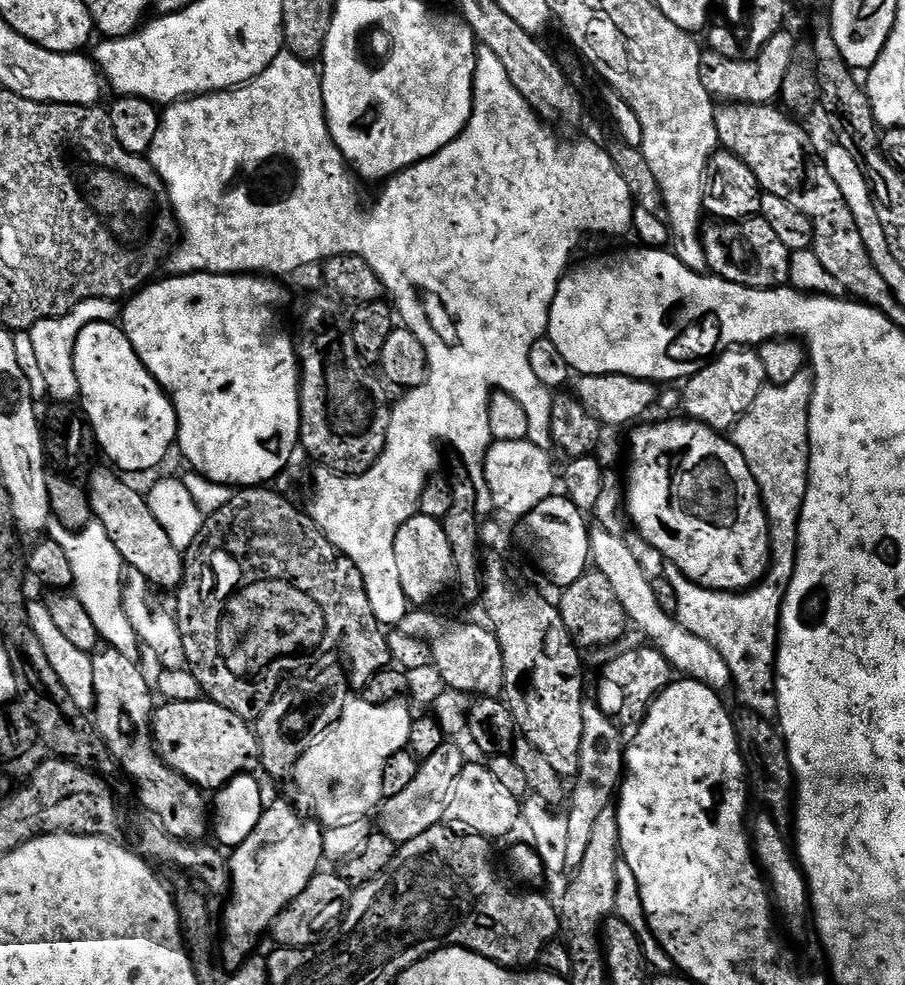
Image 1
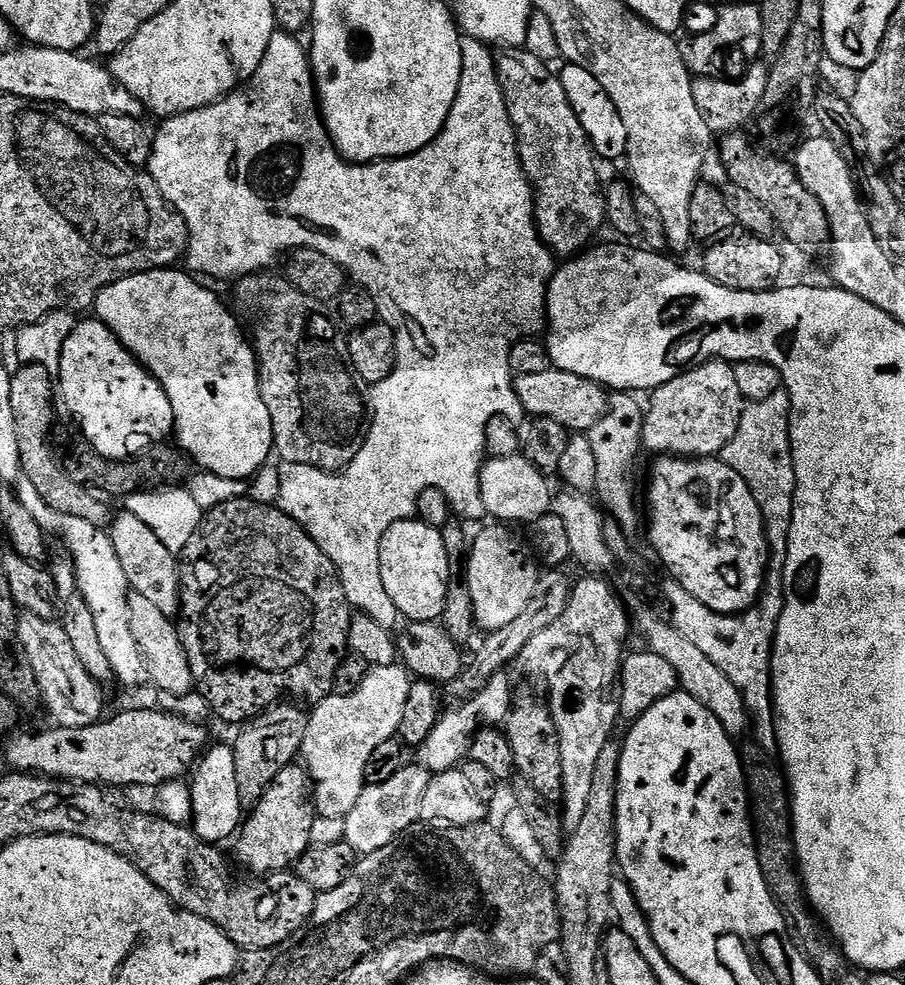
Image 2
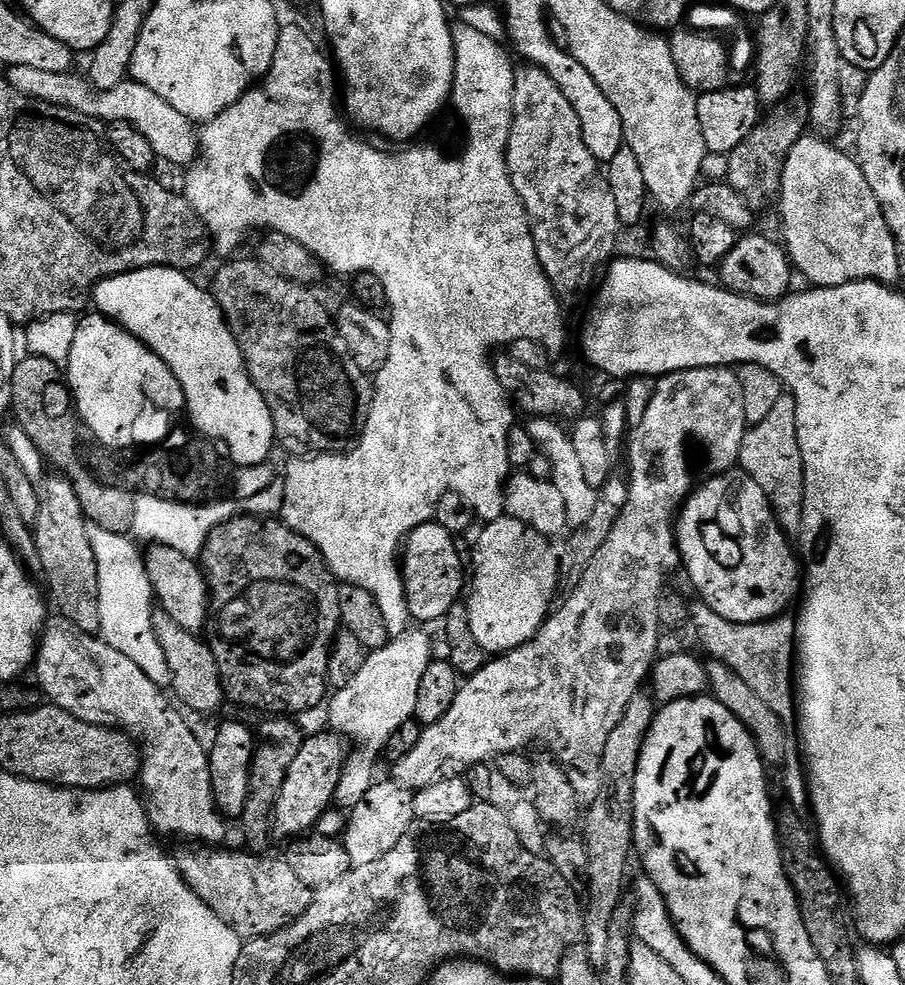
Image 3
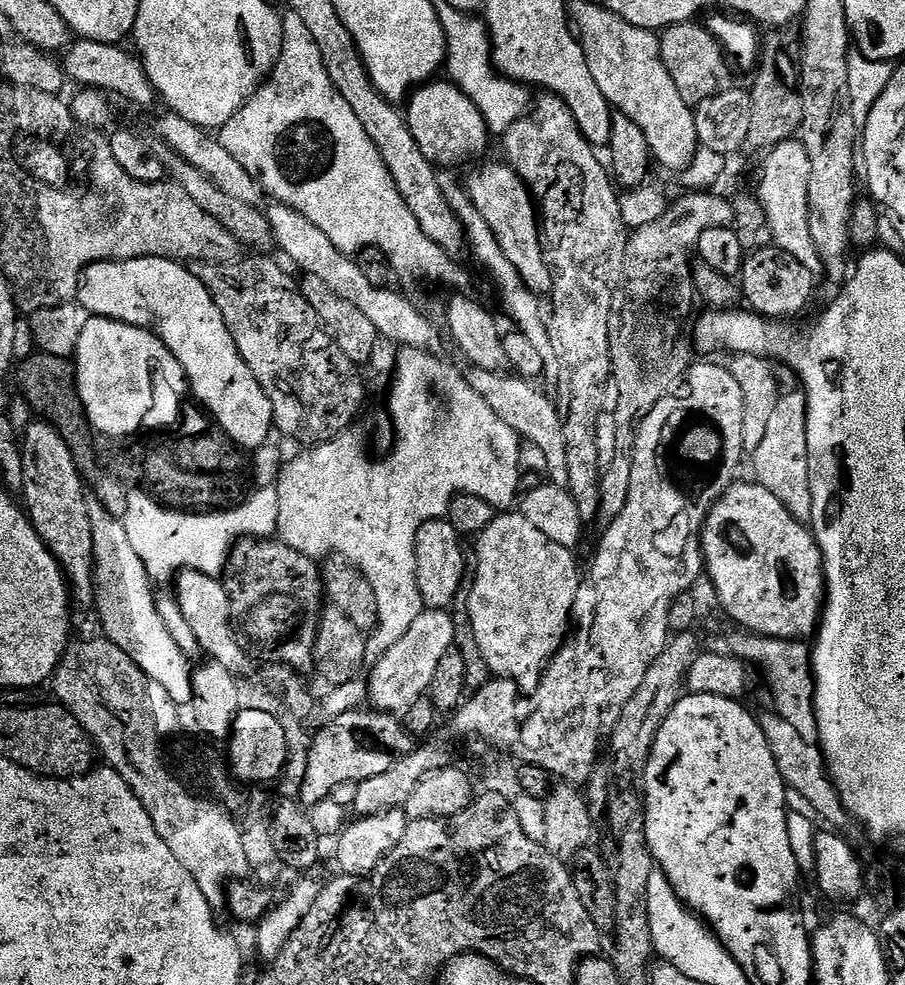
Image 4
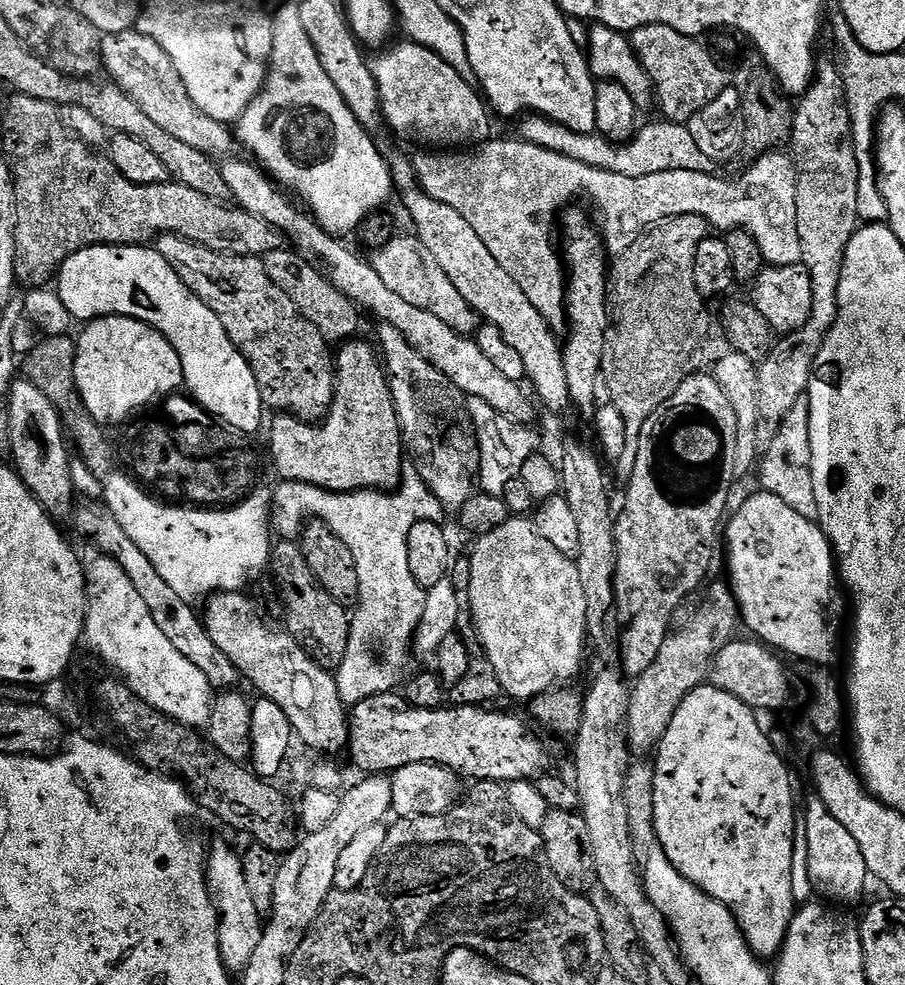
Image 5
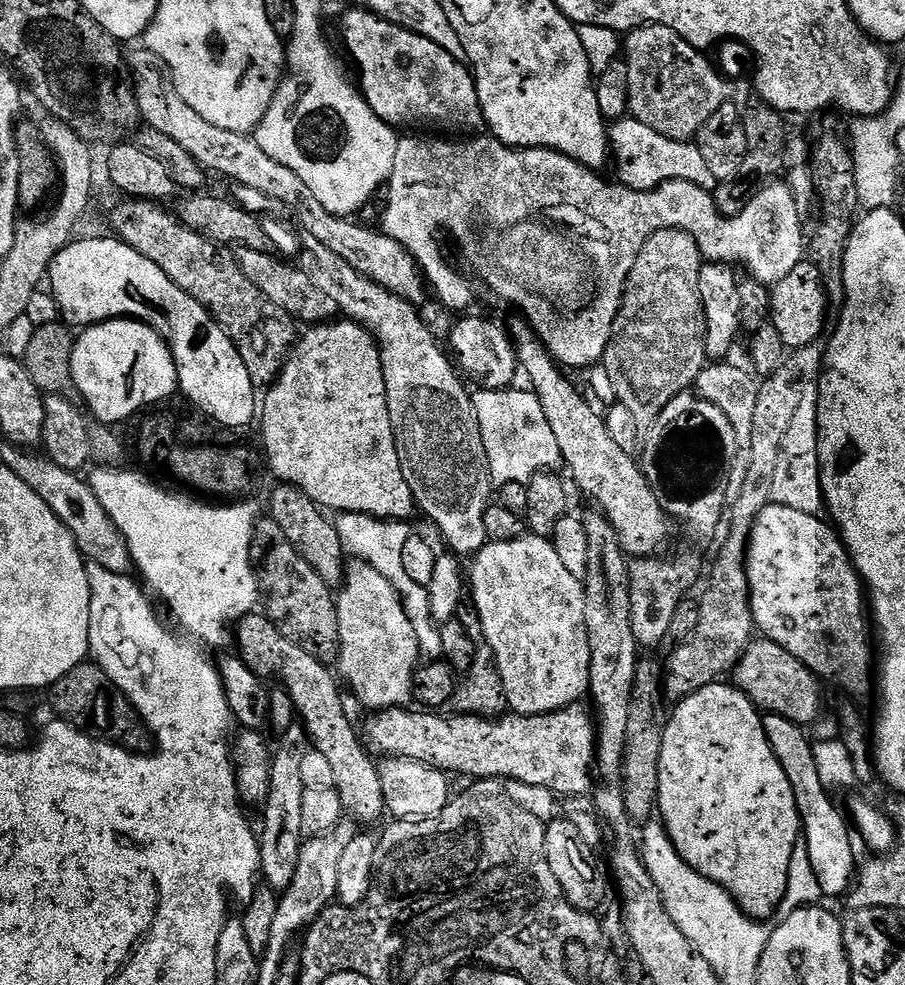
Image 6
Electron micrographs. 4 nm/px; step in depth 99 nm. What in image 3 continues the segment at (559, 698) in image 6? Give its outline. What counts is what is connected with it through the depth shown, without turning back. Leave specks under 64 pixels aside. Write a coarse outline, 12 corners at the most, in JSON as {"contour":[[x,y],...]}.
{"contour":[[507,514],[476,540],[466,611],[487,654],[527,644],[554,588],[536,584]]}

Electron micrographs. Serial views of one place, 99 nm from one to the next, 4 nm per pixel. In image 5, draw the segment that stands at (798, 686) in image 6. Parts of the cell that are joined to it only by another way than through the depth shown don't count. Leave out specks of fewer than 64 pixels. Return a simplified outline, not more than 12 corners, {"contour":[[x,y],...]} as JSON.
{"contour":[[733,638],[710,682],[757,713],[788,704],[785,661],[767,644]]}

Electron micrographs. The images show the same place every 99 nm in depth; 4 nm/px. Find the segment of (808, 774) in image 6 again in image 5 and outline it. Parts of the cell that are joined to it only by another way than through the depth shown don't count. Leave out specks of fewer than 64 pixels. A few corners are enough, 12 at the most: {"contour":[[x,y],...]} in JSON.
{"contour":[[817,796],[802,834],[823,901],[858,901],[870,880],[858,842]]}

